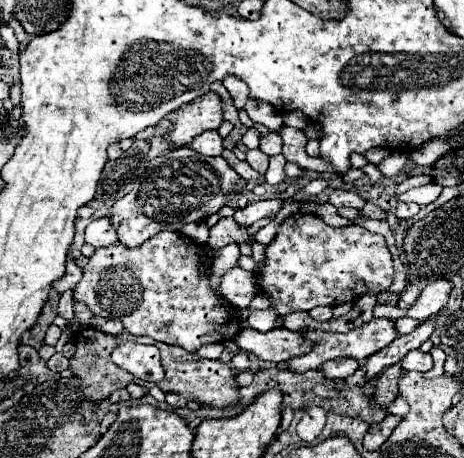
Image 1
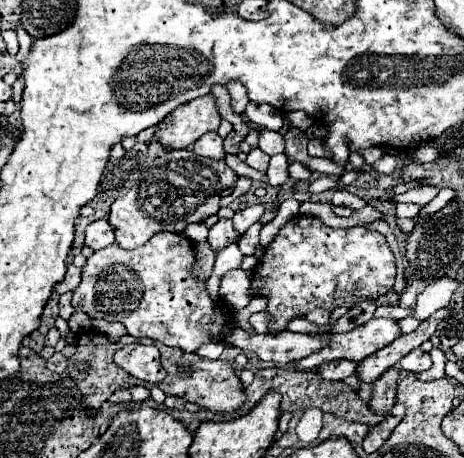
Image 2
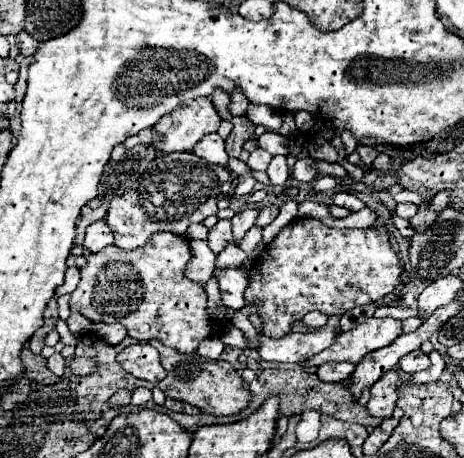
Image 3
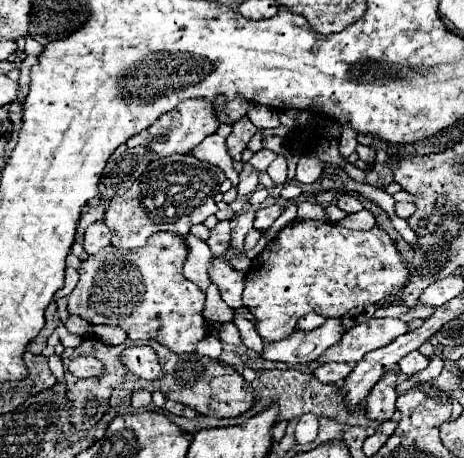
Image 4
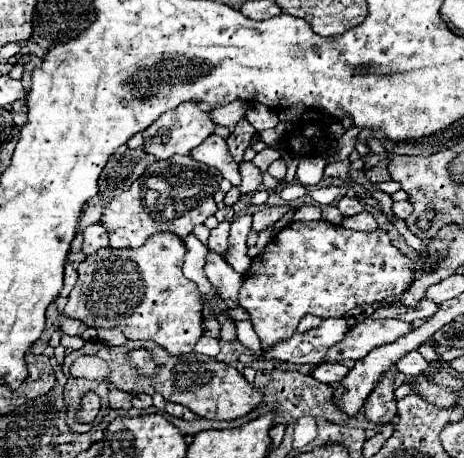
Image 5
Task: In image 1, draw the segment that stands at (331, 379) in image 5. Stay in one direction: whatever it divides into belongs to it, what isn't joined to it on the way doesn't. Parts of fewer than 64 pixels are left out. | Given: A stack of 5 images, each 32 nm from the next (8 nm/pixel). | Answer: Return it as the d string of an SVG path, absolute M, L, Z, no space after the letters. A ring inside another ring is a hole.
M336 358L336 360L328 362L328 364L322 364L320 370L322 370L322 374L326 378L332 378L332 380L338 380L340 378L340 380L344 380L350 374L354 374L358 366L360 364L356 360L352 360L352 358Z

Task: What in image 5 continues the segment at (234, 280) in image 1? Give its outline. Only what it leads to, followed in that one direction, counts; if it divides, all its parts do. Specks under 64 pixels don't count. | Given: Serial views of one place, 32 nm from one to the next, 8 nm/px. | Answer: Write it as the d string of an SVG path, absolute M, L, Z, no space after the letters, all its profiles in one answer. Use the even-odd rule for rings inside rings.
M208 250L204 274L230 308L238 306L238 290L242 286L242 274L238 274L232 266L228 266L228 262L220 254L212 250Z

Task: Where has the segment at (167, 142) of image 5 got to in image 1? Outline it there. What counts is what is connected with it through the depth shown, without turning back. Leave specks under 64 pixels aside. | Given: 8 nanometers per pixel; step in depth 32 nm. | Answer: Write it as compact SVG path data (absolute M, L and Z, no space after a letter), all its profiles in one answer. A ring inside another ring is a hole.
M214 92L200 96L176 110L172 128L166 132L166 142L172 146L188 146L198 132L218 130L222 124L220 98Z

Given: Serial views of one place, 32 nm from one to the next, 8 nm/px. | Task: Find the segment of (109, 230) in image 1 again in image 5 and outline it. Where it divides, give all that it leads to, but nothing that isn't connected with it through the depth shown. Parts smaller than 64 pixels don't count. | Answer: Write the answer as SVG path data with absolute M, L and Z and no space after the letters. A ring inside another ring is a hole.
M92 224L84 228L82 236L84 236L84 242L82 242L84 254L96 254L100 248L108 246L108 232L100 224Z

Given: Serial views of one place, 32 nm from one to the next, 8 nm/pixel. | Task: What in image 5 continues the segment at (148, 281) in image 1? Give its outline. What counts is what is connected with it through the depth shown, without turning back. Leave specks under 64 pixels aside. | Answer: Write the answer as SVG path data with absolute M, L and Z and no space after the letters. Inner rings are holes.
M160 232L152 234L152 238L148 238L140 248L102 248L100 252L86 256L86 260L76 268L78 282L68 296L64 316L76 318L90 328L120 328L128 340L154 340L172 356L192 352L194 344L202 336L202 296L196 284L182 274L184 254L184 242L176 234Z

